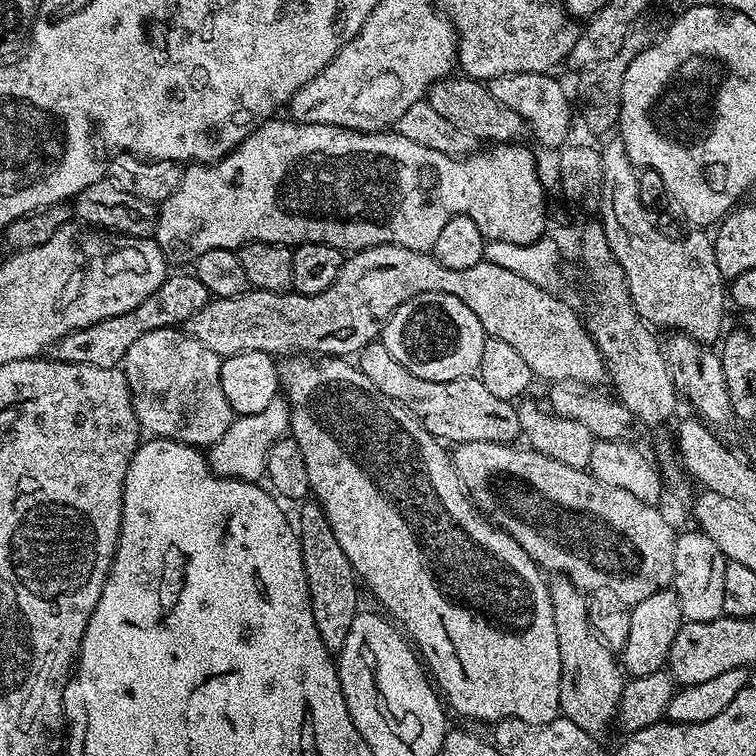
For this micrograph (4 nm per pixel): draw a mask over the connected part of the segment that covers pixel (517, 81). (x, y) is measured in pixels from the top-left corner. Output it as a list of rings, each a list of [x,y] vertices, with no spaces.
[[[519,72],[495,76],[486,85],[498,102],[521,115],[527,124],[527,131],[536,135],[538,143],[556,150],[568,140],[566,138],[572,128],[574,108],[571,103],[568,105],[568,96],[554,77],[555,75],[546,72]]]

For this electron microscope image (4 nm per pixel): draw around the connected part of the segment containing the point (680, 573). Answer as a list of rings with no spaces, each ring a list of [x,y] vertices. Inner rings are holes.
[[[681,531],[674,546],[674,578],[670,588],[678,598],[678,606],[687,622],[710,622],[725,615],[726,570],[730,567],[722,550],[705,532]]]

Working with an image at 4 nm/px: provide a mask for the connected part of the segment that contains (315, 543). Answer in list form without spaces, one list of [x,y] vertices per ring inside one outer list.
[[[304,502],[299,508],[298,535],[310,590],[314,626],[318,626],[318,634],[328,647],[329,653],[336,654],[344,647],[346,634],[350,634],[350,626],[358,615],[357,574],[350,566],[346,554],[342,554],[342,546],[338,546],[338,538],[334,538],[334,530],[330,530],[330,522],[322,506],[315,502]]]

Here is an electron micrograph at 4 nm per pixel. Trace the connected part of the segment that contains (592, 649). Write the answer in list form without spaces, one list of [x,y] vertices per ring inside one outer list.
[[[566,578],[549,583],[548,593],[554,606],[554,630],[558,630],[560,671],[560,716],[574,722],[591,736],[599,737],[616,719],[616,707],[622,698],[626,673],[609,648],[592,630],[588,613],[589,597]]]

